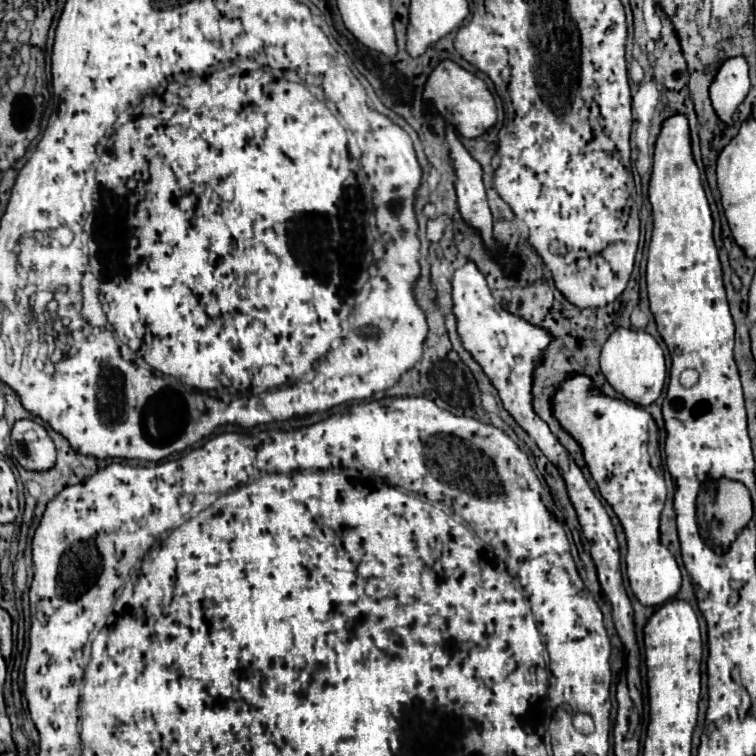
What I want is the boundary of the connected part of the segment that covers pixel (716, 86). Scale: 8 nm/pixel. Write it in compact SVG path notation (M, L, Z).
M742 56L724 60L710 84L710 100L714 112L726 126L732 124L732 114L742 104L748 90L750 78L746 60Z

